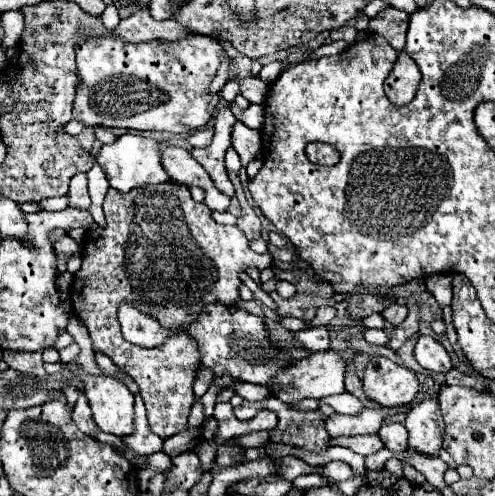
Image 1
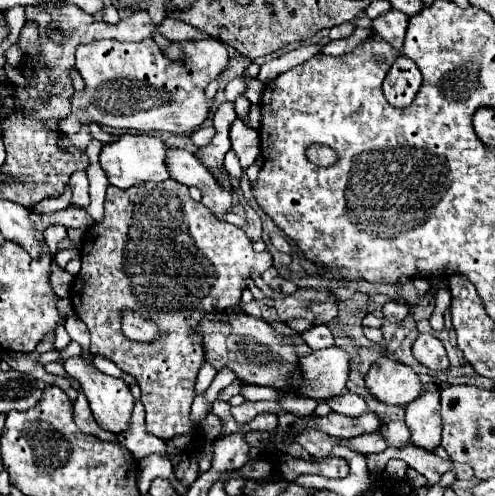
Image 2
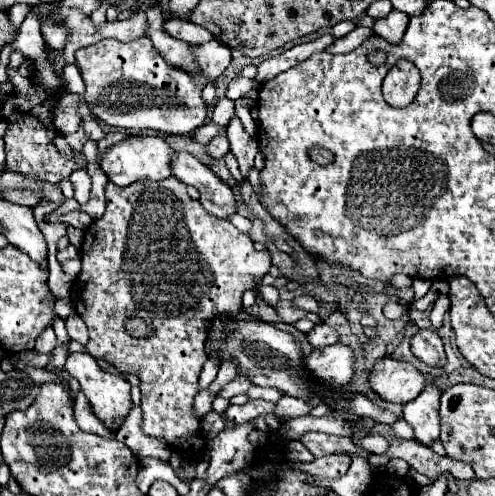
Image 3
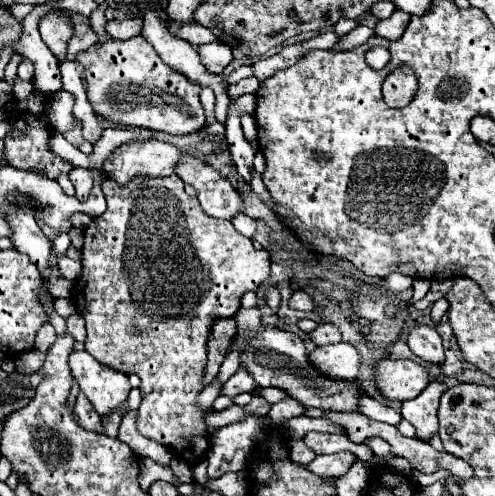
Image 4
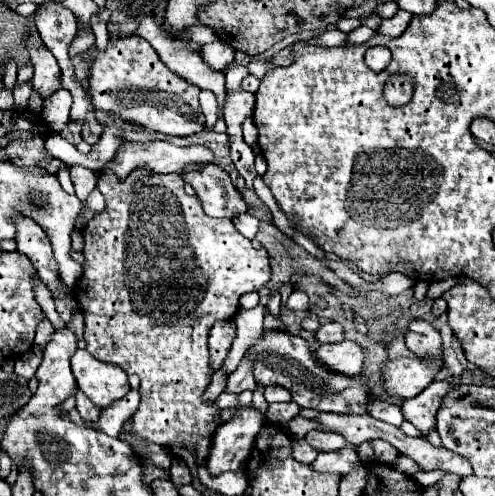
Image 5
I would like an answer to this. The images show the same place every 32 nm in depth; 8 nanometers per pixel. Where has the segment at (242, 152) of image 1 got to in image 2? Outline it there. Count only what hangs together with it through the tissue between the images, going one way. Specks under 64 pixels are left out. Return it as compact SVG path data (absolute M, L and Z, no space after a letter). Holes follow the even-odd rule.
M234 120L230 126L230 142L232 150L236 152L242 170L246 172L248 166L254 164L256 156L260 154L260 140L258 140L258 130L248 130L242 120Z

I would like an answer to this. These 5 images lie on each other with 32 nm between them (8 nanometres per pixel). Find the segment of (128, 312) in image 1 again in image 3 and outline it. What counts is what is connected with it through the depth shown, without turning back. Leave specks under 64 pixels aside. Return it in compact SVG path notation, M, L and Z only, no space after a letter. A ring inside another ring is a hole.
M130 318L130 320L128 320L126 330L128 330L128 334L132 334L132 336L148 336L148 334L152 332L150 326L146 326L142 320L136 320L136 318Z

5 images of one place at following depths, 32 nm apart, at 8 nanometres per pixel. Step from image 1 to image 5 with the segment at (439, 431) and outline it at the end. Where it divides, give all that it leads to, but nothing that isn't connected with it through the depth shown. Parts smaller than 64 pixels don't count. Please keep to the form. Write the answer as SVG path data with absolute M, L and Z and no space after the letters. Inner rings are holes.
M434 380L426 390L416 398L408 398L402 404L402 412L408 422L412 422L424 436L436 426L436 412L444 396L452 390L452 384L446 380Z

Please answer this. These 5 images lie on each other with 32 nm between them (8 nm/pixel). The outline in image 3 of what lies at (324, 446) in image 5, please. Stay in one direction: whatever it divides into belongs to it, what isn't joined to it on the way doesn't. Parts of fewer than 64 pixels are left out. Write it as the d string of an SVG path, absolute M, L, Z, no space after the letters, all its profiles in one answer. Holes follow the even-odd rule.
M306 432L300 442L314 454L314 456L324 456L324 454L332 454L338 450L350 452L354 454L356 444L350 438L344 436L332 436L332 434L322 434L322 432Z

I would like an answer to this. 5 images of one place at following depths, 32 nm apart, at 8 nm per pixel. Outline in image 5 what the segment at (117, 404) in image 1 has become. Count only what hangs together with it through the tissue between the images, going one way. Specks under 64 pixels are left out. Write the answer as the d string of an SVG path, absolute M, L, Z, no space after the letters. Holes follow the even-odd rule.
M78 350L72 360L72 374L78 388L98 406L110 406L130 390L128 376L116 364L104 364L90 356L88 350Z

